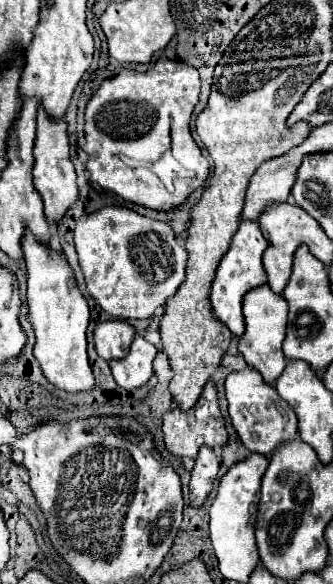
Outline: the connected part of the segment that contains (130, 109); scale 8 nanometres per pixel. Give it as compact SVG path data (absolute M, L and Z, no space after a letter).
M159 57L145 73L129 71L103 81L85 109L83 149L89 156L87 169L91 186L97 191L117 193L131 203L157 211L169 211L179 206L179 201L183 203L185 197L203 186L209 175L209 163L201 155L201 149L193 143L189 129L193 107L199 101L199 87L201 79L195 67L167 57Z

